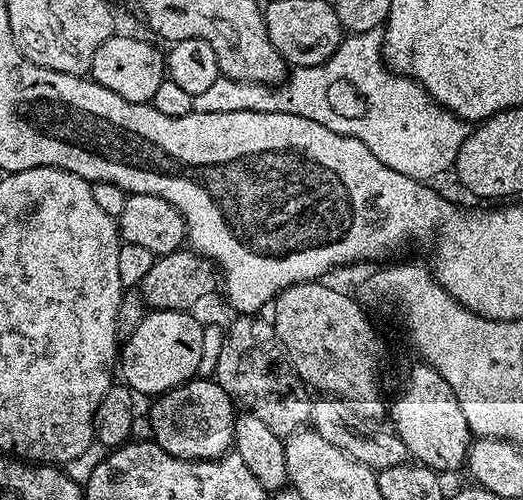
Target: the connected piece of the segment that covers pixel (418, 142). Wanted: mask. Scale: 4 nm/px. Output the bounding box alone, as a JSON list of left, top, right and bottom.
[194,31,470,182]

